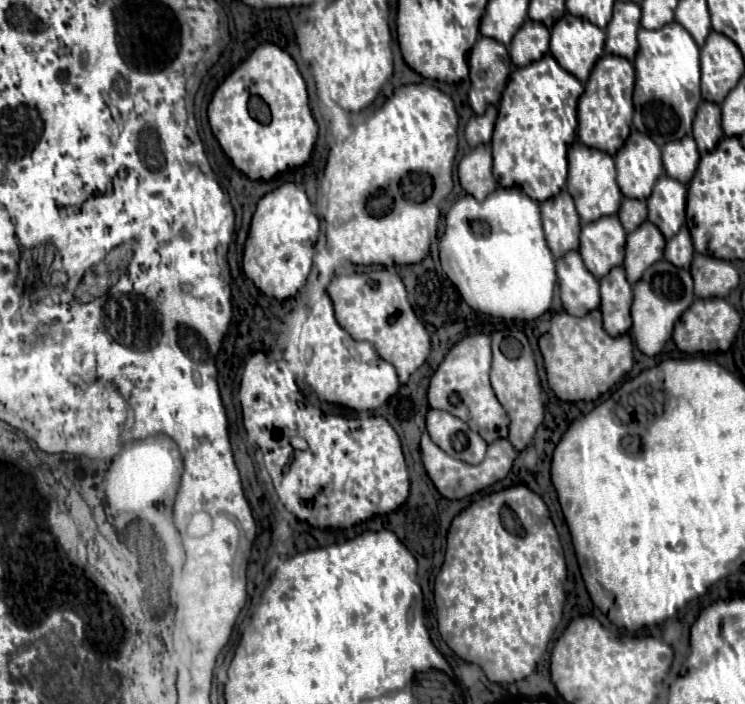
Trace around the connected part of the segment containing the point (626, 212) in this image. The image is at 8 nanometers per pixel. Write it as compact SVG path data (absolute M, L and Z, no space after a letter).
M624 198L622 206L620 206L620 212L618 212L618 218L620 218L620 222L622 222L622 226L624 226L626 232L636 230L648 218L646 202Z

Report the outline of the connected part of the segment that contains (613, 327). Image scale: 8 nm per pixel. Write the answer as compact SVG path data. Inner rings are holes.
M612 268L600 280L600 312L604 316L604 330L610 336L624 336L632 328L630 306L632 306L632 286L624 276L624 268Z

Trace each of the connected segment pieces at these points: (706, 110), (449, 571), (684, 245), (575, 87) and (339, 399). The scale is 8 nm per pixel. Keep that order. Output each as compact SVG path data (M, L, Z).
M702 102L694 118L694 138L700 148L700 154L712 152L716 144L724 138L722 132L722 112L714 102Z
M512 486L486 496L486 502L470 504L452 520L448 530L446 558L434 588L438 630L456 656L478 664L488 680L498 684L520 682L534 672L562 618L566 562L556 528L546 512L548 508L538 494L526 486Z
M682 226L680 232L672 240L668 240L664 258L676 264L676 268L690 268L692 258L694 258L694 248L692 248L692 238L688 236L686 226Z
M550 54L512 72L492 136L494 176L502 188L520 188L536 202L544 202L564 188L568 174L566 154L576 138L576 108L582 92L584 84L564 72Z
M328 294L312 306L310 316L302 326L298 348L306 364L306 382L320 400L342 404L352 410L376 410L400 388L394 366L382 360L368 342L350 338L350 334L338 324Z

